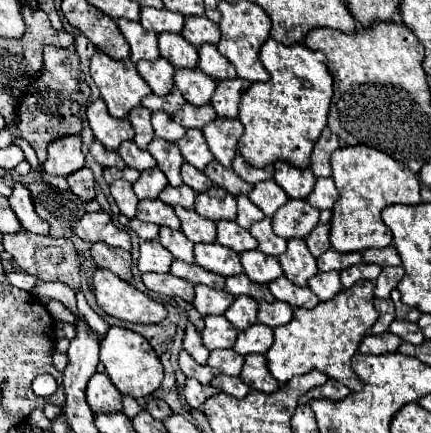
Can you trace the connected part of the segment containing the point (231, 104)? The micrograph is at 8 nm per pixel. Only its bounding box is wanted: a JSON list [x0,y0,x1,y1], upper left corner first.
[212,79,250,117]

